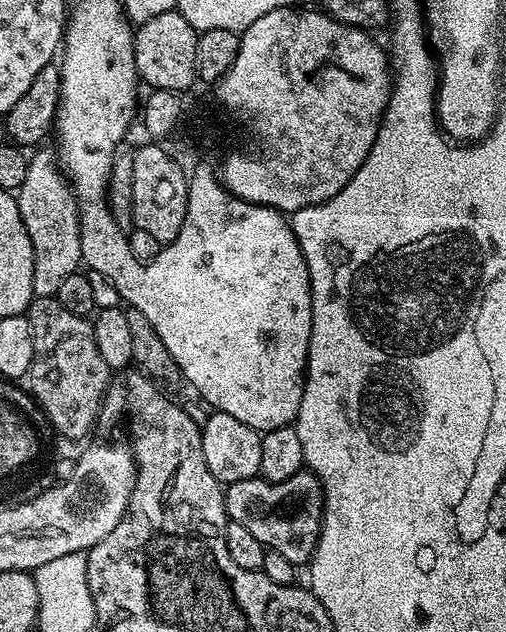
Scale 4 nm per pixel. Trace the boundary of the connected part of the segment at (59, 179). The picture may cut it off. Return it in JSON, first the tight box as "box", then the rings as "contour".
{"box":[16,147,82,297],"contour":[[[41,147],[29,157],[27,179],[16,190],[19,215],[27,227],[33,252],[33,296],[56,297],[63,279],[82,268],[81,218],[77,212],[75,190],[59,168],[58,154]]]}

